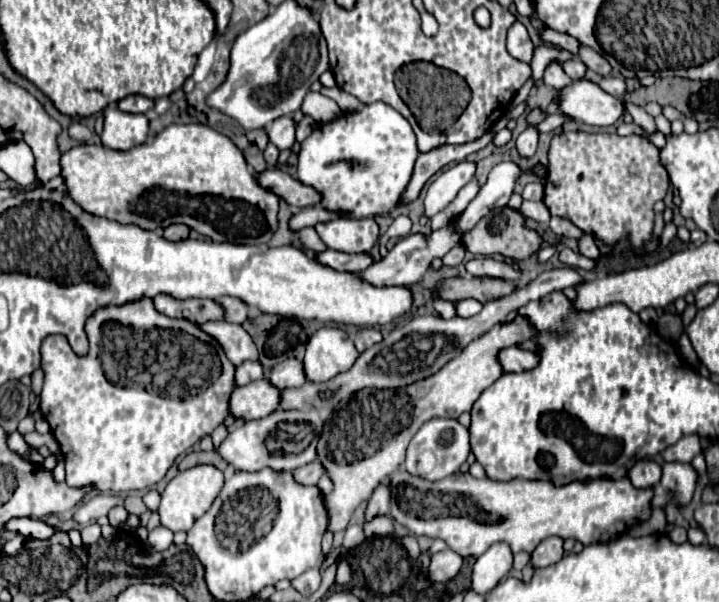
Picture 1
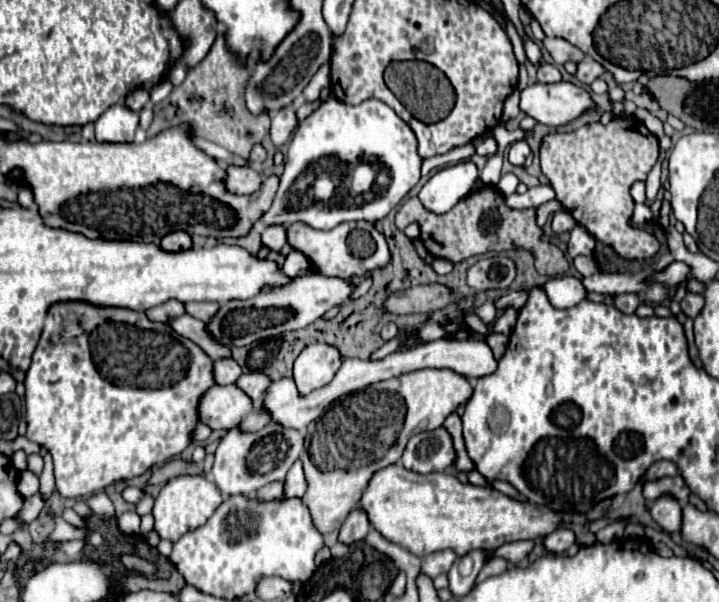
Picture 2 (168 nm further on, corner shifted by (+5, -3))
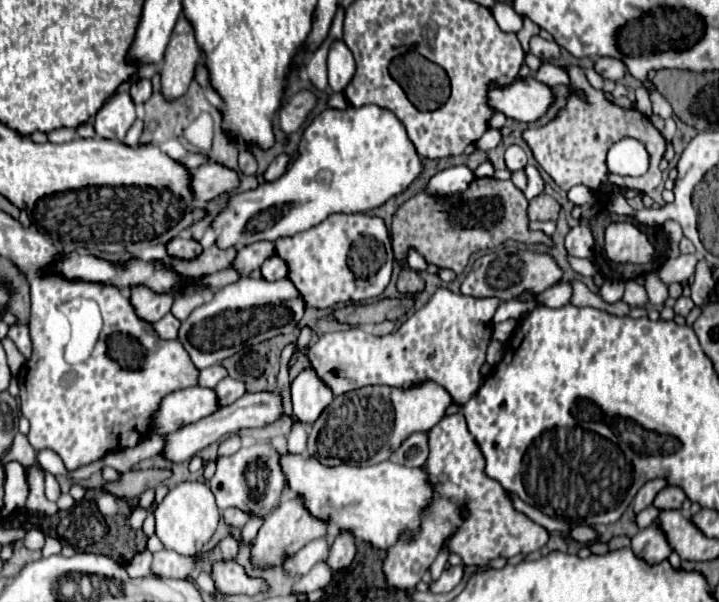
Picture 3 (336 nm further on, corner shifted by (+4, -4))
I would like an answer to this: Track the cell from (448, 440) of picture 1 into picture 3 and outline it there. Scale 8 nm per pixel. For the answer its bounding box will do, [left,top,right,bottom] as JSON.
[393,432,427,466]

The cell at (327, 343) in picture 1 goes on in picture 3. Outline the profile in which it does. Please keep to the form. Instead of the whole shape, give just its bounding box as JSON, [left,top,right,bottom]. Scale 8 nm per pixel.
[291,370,333,424]

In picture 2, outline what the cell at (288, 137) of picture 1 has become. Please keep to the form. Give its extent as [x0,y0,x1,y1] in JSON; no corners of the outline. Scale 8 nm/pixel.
[270,107,298,147]

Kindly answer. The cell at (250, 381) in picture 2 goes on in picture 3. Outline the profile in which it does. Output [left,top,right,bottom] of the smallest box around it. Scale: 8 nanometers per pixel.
[213,378,245,406]

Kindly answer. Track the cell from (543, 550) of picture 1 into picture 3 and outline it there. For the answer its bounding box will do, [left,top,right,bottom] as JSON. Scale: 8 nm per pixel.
[571,526,599,544]

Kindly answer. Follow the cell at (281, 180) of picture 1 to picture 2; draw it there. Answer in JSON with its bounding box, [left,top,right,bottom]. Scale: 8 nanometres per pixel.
[226,165,262,195]

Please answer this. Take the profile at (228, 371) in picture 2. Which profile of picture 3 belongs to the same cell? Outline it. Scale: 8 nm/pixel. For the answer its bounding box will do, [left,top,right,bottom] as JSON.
[197,364,227,388]

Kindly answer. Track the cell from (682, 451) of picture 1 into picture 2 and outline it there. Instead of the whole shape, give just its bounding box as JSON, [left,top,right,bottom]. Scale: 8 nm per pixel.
[646,459,678,479]

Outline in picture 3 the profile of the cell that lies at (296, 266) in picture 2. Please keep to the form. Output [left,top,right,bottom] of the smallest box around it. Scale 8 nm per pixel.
[261,256,287,282]

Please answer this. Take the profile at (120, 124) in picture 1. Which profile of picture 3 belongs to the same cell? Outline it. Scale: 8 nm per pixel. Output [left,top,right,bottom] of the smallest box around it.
[95,92,135,142]

